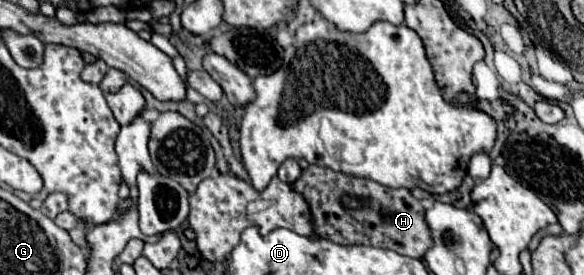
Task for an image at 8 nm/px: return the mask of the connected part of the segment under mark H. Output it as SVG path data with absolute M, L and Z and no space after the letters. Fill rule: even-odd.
M310 165L302 177L292 183L292 189L304 197L312 213L314 233L340 245L374 245L392 249L400 255L422 259L432 247L430 229L424 221L424 207L410 189L388 189L370 179L360 179L346 173L336 173L328 167ZM352 195L366 201L362 207L344 207L342 197Z

